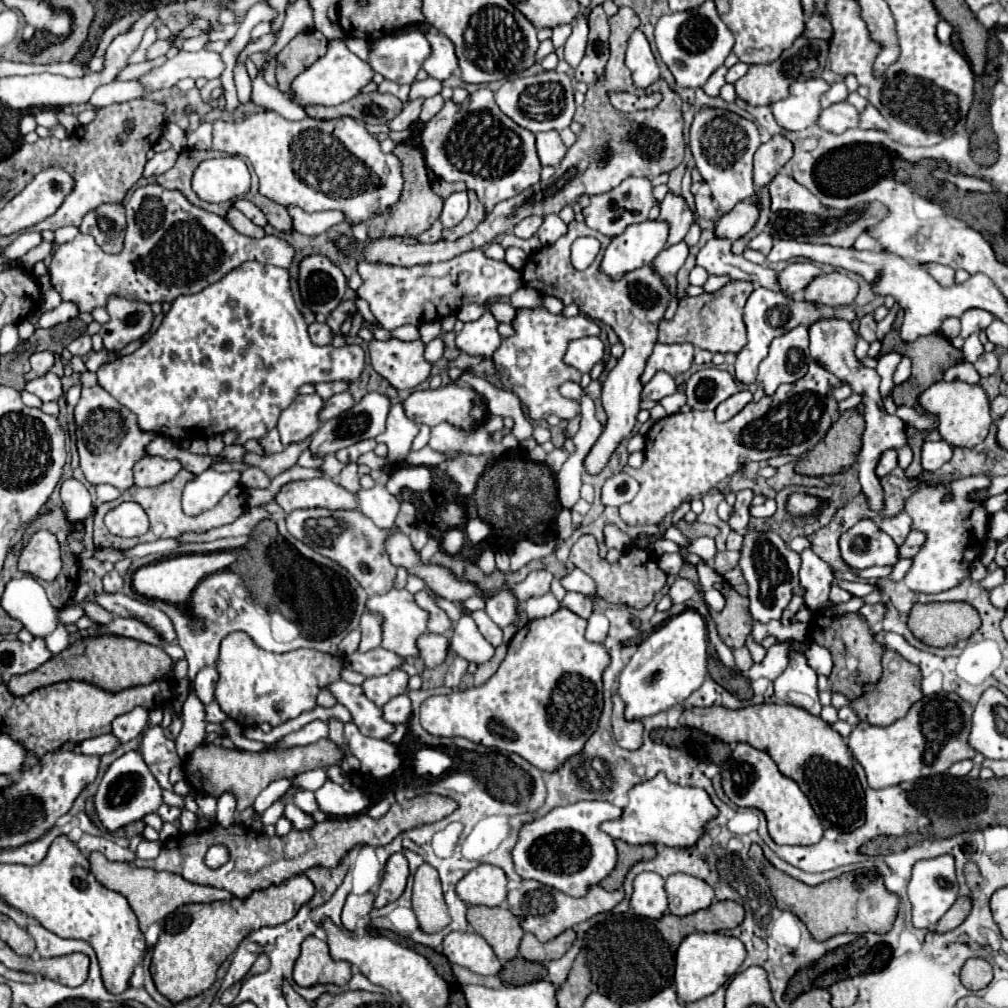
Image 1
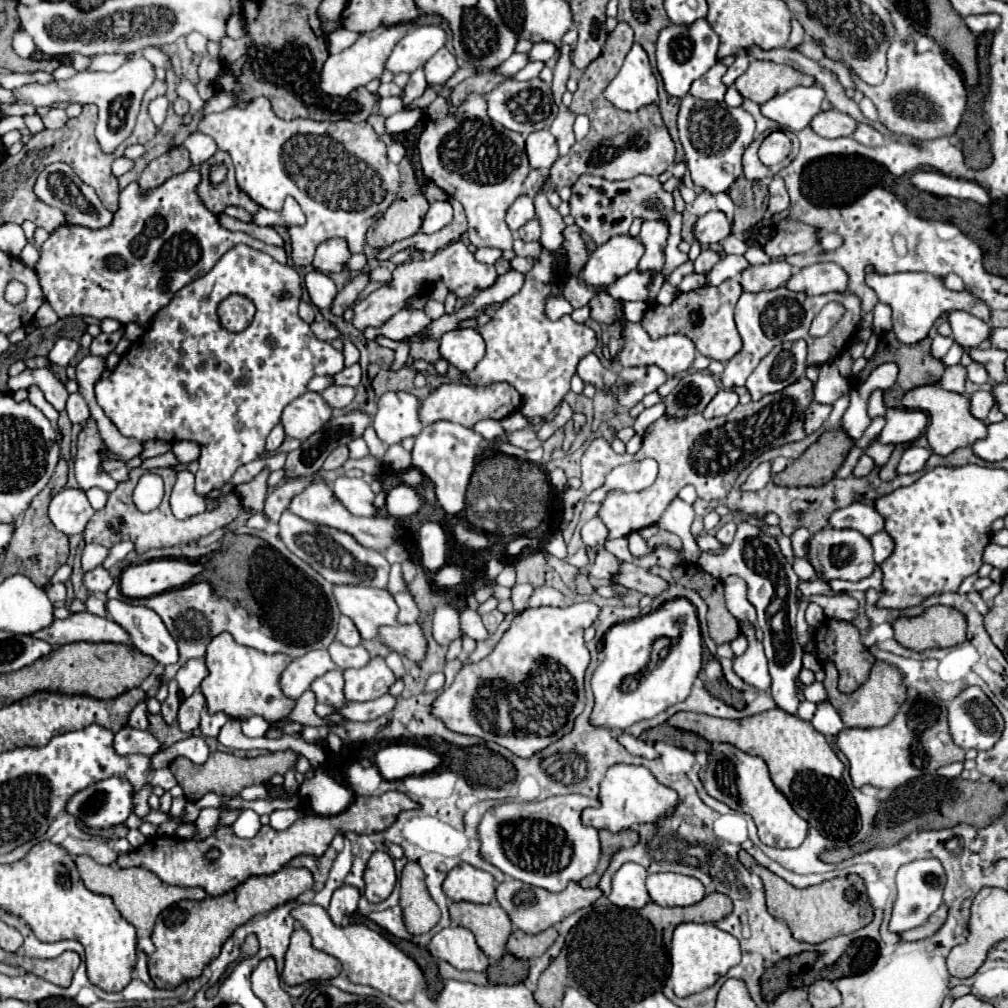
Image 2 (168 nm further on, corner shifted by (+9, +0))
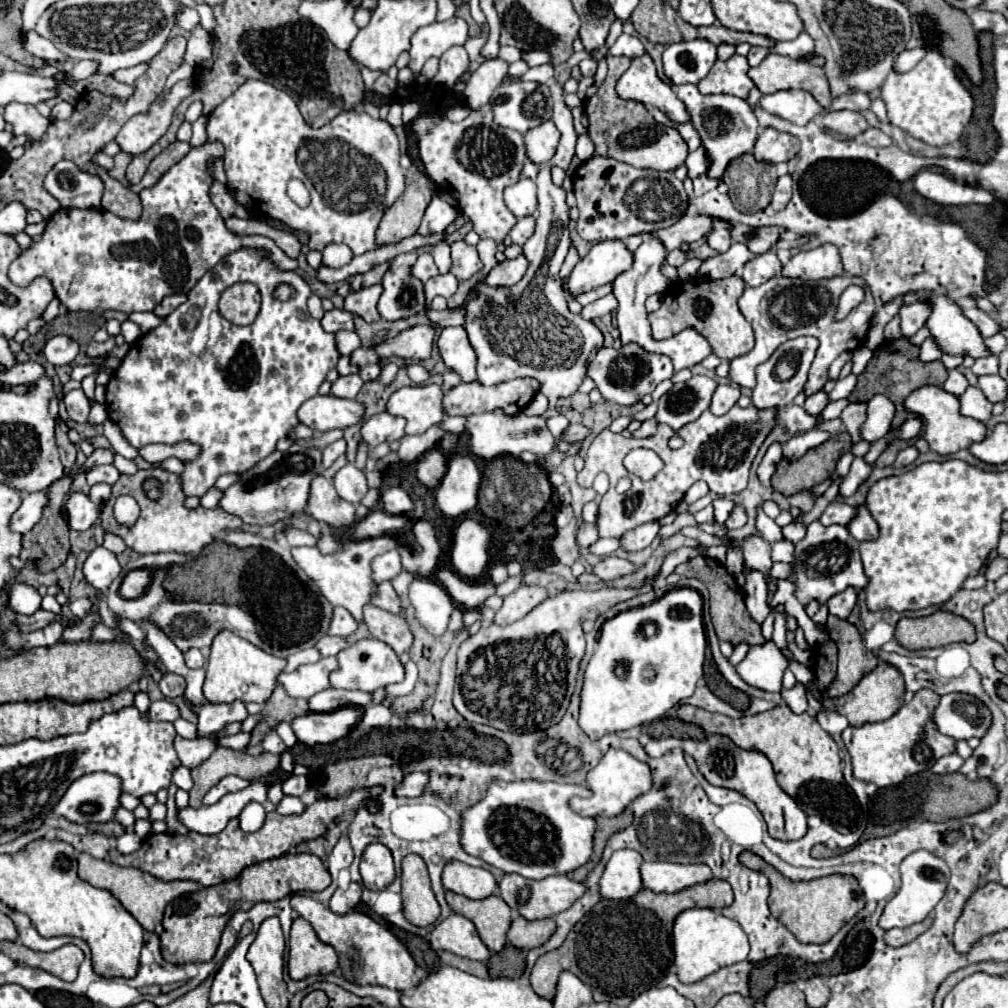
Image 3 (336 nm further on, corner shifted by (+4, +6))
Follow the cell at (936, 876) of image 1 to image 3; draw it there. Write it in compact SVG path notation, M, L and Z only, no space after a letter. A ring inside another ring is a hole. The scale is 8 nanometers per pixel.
M917 850L917 852L909 854L901 862L901 888L887 902L887 906L885 906L885 910L879 918L879 926L883 930L893 930L893 928L907 928L911 924L925 920L927 914L943 898L947 882L949 882L949 866L941 858L937 858L937 856L933 856L931 852L925 852L925 850Z

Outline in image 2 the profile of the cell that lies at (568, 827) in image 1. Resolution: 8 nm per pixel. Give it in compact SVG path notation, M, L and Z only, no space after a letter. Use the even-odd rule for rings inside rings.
M599 790L598 796L568 794L568 796L550 796L550 798L542 800L542 802L522 802L522 804L520 804L520 802L504 802L504 804L500 804L500 806L488 810L488 812L484 814L480 826L478 826L480 840L482 840L480 856L482 856L486 862L490 862L490 864L494 864L496 868L500 868L504 874L510 874L510 876L514 876L514 878L520 880L520 882L526 882L526 884L532 884L532 886L538 886L538 888L544 888L544 890L550 890L550 892L562 892L562 890L566 888L568 882L580 882L582 878L586 878L588 874L592 874L592 872L596 870L596 866L598 866L598 860L600 860L600 840L598 840L598 830L596 830L596 828L586 828L586 826L582 824L582 818L580 818L580 816L582 816L582 810L584 810L584 808L597 808L599 806Z

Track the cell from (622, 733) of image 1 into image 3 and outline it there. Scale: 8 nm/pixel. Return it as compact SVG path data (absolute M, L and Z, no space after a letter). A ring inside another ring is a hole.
M705 736L703 740L678 739L675 737L651 738L645 748L647 754L651 757L661 757L669 752L669 742L678 743L679 747L685 754L693 756L701 774L715 786L721 788L731 788L741 792L745 798L749 798L751 802L755 802L755 806L759 808L759 812L763 814L767 828L769 828L769 836L777 838L777 840L799 840L807 834L807 816L805 812L795 804L795 800L785 794L777 780L775 780L775 772L773 766L769 762L767 756L763 756L761 752L755 750L743 750L739 746L735 746L727 736Z

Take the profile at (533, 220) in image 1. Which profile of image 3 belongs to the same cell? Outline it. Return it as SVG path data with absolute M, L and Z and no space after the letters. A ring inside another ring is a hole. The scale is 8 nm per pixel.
M521 178L519 182L511 184L503 192L507 208L517 216L531 216L537 210L537 186L531 178Z

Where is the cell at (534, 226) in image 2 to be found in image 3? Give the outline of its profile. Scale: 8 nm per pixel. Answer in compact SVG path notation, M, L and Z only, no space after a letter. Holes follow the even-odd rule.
M533 216L519 218L519 220L517 220L517 224L515 224L515 226L511 228L511 232L509 232L509 236L511 236L513 244L523 246L523 244L525 244L525 240L527 240L529 236L533 236L533 228L535 228L535 224L533 224Z

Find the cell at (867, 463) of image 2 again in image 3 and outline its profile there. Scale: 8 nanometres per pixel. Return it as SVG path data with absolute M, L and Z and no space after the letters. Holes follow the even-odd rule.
M855 458L849 474L839 484L839 496L843 496L843 498L853 496L857 492L857 488L869 478L869 474L871 474L871 466L863 458Z

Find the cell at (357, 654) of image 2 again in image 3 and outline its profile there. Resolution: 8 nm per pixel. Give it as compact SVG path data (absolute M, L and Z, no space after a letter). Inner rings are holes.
M325 634L325 636L315 644L315 648L319 650L321 656L337 656L337 652L339 652L341 648L345 648L345 646L347 646L347 642L345 642L343 638L339 638L339 636L329 636L329 634Z

